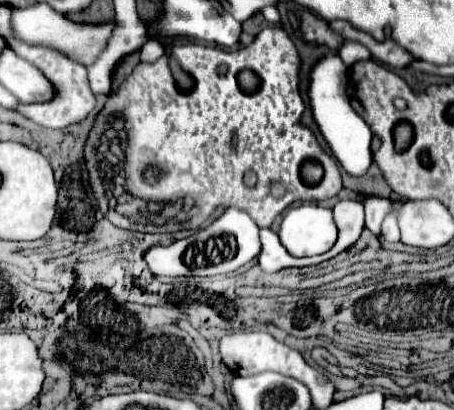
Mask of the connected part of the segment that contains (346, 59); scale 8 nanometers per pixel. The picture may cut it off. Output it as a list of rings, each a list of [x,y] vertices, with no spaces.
[[[343,41],[343,49],[339,49],[339,57],[347,67],[351,67],[355,61],[371,59],[371,51],[359,41]]]

